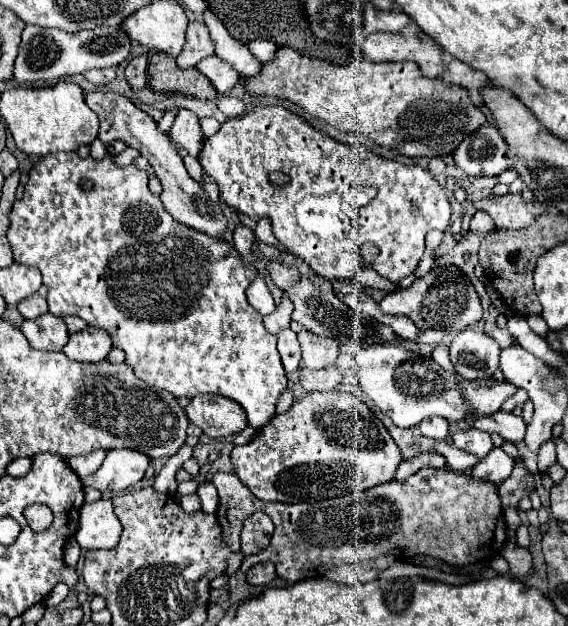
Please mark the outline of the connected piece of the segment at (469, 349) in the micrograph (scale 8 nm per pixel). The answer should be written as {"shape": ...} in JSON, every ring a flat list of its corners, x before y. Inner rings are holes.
{"shape":[[462,331,450,343,450,361,458,375,464,379,480,379,484,375,494,375,498,369,500,345,478,331]]}

